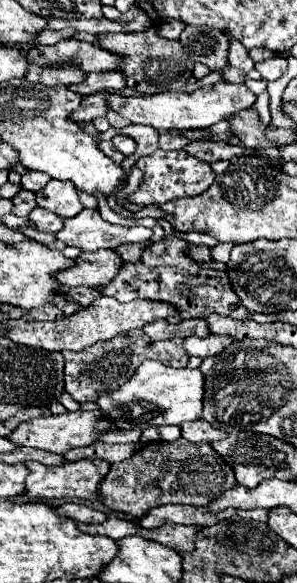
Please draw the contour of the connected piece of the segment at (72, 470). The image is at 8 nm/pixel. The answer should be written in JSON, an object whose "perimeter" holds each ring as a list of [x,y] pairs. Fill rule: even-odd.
{"perimeter":[[[82,459],[82,461],[66,463],[60,467],[48,467],[38,461],[30,461],[26,465],[30,469],[30,475],[26,477],[26,495],[30,499],[34,499],[34,497],[46,497],[46,499],[78,497],[78,499],[96,501],[96,499],[100,499],[100,483],[102,483],[104,475],[108,475],[108,471],[110,471],[110,463],[106,463],[102,459],[94,459],[94,461]]]}

